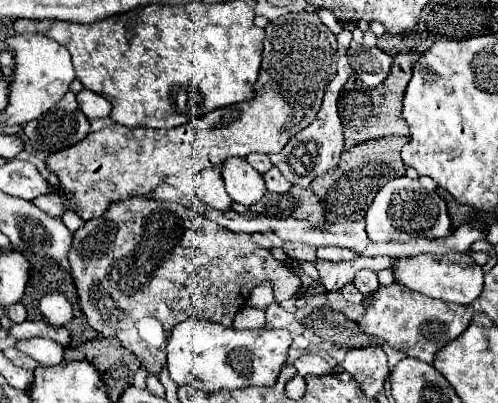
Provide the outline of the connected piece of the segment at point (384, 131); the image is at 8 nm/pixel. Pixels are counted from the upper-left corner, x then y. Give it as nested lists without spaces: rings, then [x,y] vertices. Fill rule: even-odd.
[[[389,74],[389,78],[373,90],[367,90],[367,88],[359,90],[359,86],[355,86],[355,90],[341,92],[341,94],[351,94],[351,98],[359,98],[359,102],[363,102],[363,106],[347,106],[347,130],[343,130],[345,150],[353,148],[355,144],[391,136],[391,134],[409,136],[409,126],[401,116],[401,100],[403,100],[405,88],[399,88],[399,86],[407,86],[407,84],[409,84],[409,76],[399,78],[399,74]]]

